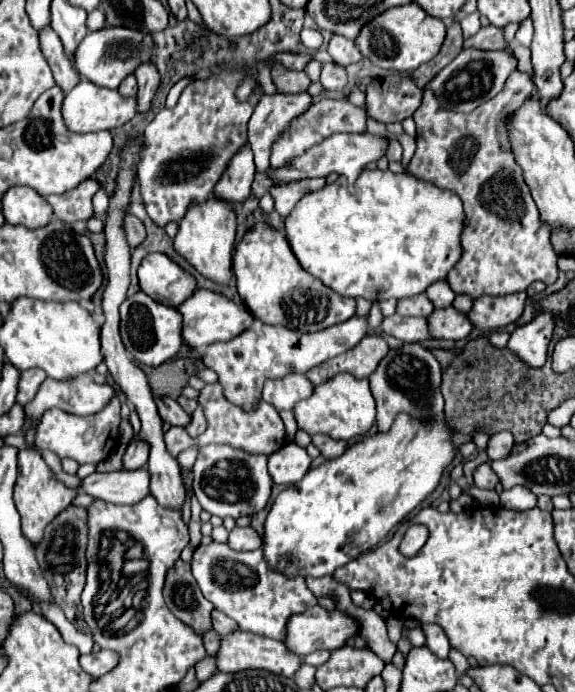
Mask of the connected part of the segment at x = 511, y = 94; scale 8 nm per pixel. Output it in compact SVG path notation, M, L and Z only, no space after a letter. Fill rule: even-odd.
M514 70L502 92L470 114L438 108L432 90L424 90L422 106L412 114L418 136L408 170L420 180L452 190L464 204L462 256L446 280L456 294L466 294L472 300L484 294L506 296L522 292L536 280L548 286L558 278L558 254L550 246L550 226L540 222L540 212L510 152L506 134L506 116L516 112L532 92L530 76Z

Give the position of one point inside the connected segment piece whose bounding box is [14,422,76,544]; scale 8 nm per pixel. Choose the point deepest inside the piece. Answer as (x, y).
(38, 495)

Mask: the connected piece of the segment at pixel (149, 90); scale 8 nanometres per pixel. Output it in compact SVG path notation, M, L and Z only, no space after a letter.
M148 62L144 66L136 68L136 80L138 80L138 110L146 112L150 108L150 100L160 84L160 74L154 62Z

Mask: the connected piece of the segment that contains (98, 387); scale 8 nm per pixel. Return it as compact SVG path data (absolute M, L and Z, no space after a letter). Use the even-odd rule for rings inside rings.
M90 374L72 378L70 382L46 378L36 398L26 406L26 424L22 432L28 428L28 422L32 418L40 418L44 410L60 408L78 416L96 414L110 402L112 396L116 396L114 388L110 384L96 384Z

